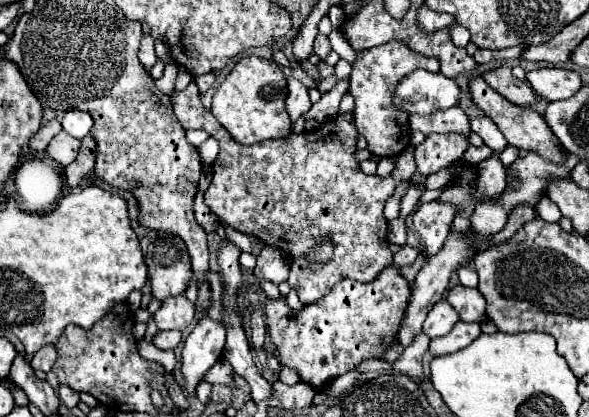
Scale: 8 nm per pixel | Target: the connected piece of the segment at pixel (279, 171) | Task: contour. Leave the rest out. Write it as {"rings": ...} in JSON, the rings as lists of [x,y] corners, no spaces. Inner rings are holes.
{"rings":[[[195,82],[175,94],[171,102],[181,126],[205,130],[219,140],[221,150],[213,162],[211,186],[203,194],[205,204],[217,214],[223,226],[251,234],[289,254],[291,272],[287,282],[297,290],[301,304],[317,302],[345,278],[373,282],[383,268],[393,264],[383,208],[395,188],[409,182],[417,170],[413,144],[397,158],[395,170],[387,178],[377,174],[367,176],[353,158],[357,130],[351,114],[335,116],[313,132],[291,134],[287,138],[259,142],[257,146],[243,146],[219,126],[219,120],[209,110],[205,110]],[[325,238],[335,242],[335,256],[329,264],[311,266],[303,256]]]}

